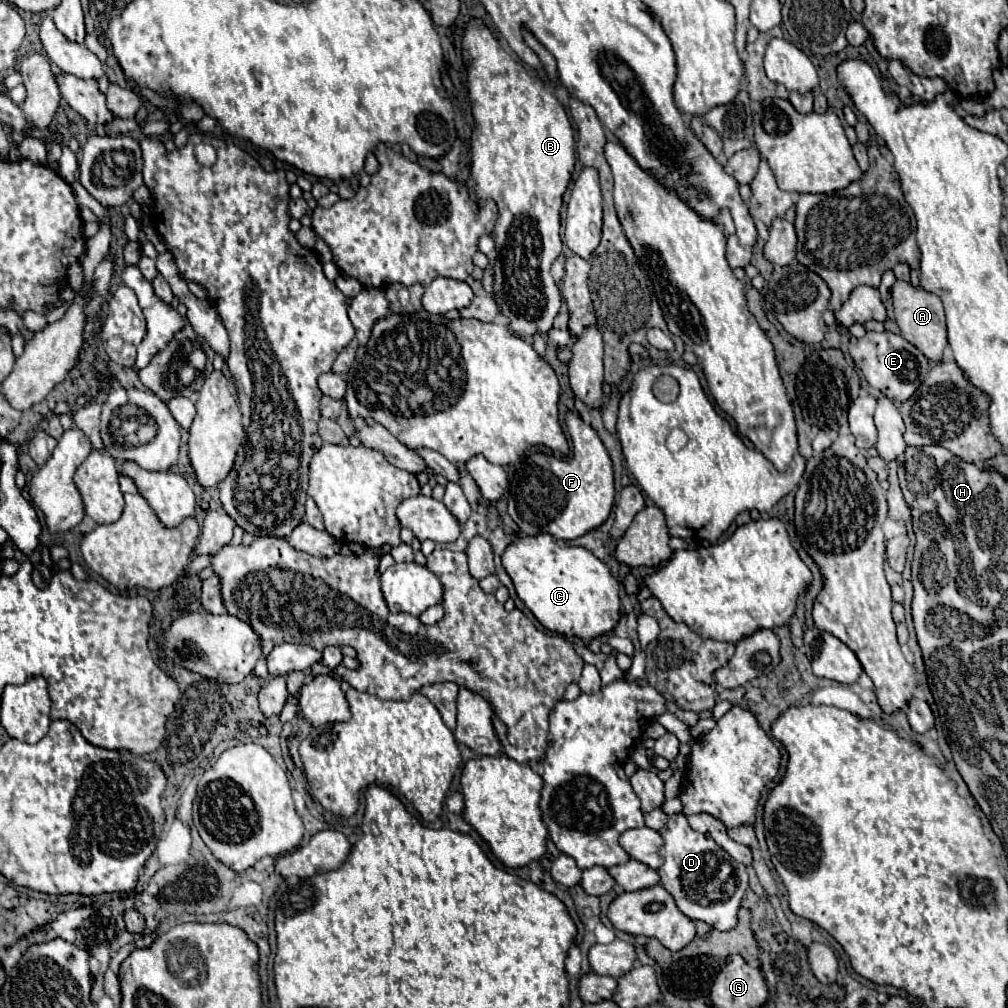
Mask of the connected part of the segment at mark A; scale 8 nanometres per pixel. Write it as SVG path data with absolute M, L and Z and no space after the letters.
M897 281L891 289L893 309L895 309L895 321L901 329L901 337L905 337L909 343L913 343L929 361L939 363L943 357L943 349L947 347L947 329L945 329L945 309L937 295L927 293L923 289L915 289L911 283Z

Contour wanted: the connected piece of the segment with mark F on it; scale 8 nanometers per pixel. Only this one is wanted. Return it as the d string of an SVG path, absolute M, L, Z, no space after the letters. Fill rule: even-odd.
M567 413L567 429L573 441L569 457L555 459L533 453L521 461L511 481L509 515L523 535L535 537L537 533L549 533L555 539L573 541L603 525L614 506L613 467L599 435L585 425L577 413Z

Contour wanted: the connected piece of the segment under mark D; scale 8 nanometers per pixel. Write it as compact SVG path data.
M669 815L669 821L659 829L659 835L665 843L661 847L663 865L657 873L661 877L661 885L673 895L677 909L689 919L705 921L719 931L733 929L737 925L737 909L741 907L741 899L747 891L745 865L737 863L711 837L693 831L685 815Z

